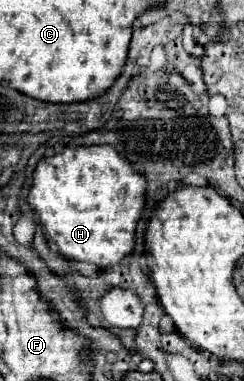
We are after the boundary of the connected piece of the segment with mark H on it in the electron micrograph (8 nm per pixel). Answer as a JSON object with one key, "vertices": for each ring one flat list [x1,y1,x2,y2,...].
{"vertices":[[65,146,63,152,37,162,27,202,43,226,49,246,53,244,57,252,69,260,89,262,107,270,119,264,121,258,133,250,135,224,143,210,145,186,145,178,137,174,111,146]]}

